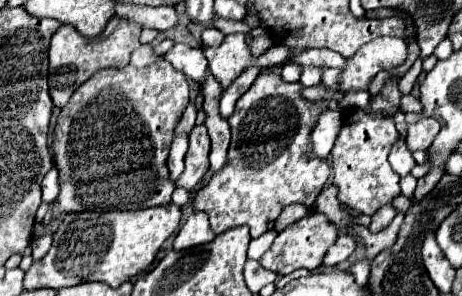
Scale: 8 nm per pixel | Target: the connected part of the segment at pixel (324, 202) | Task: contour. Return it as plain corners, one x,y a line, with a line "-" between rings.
331,183
321,191
321,195
317,197
313,209
317,213
323,213
337,227
350,227
352,223
367,227
371,223
371,216
359,215
358,217
352,217
347,211
343,211
341,203
337,199
337,187
331,185

